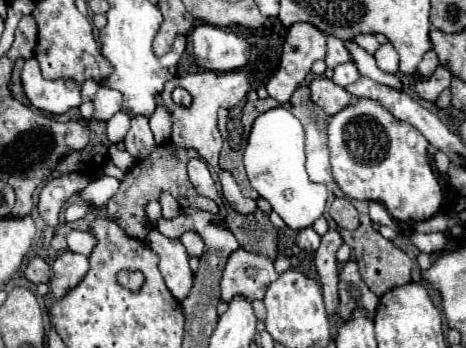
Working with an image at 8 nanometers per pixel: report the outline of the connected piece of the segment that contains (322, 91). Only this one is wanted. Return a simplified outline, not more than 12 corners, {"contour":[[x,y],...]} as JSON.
{"contour":[[327,77],[315,79],[311,99],[335,115],[351,101],[351,93]]}

